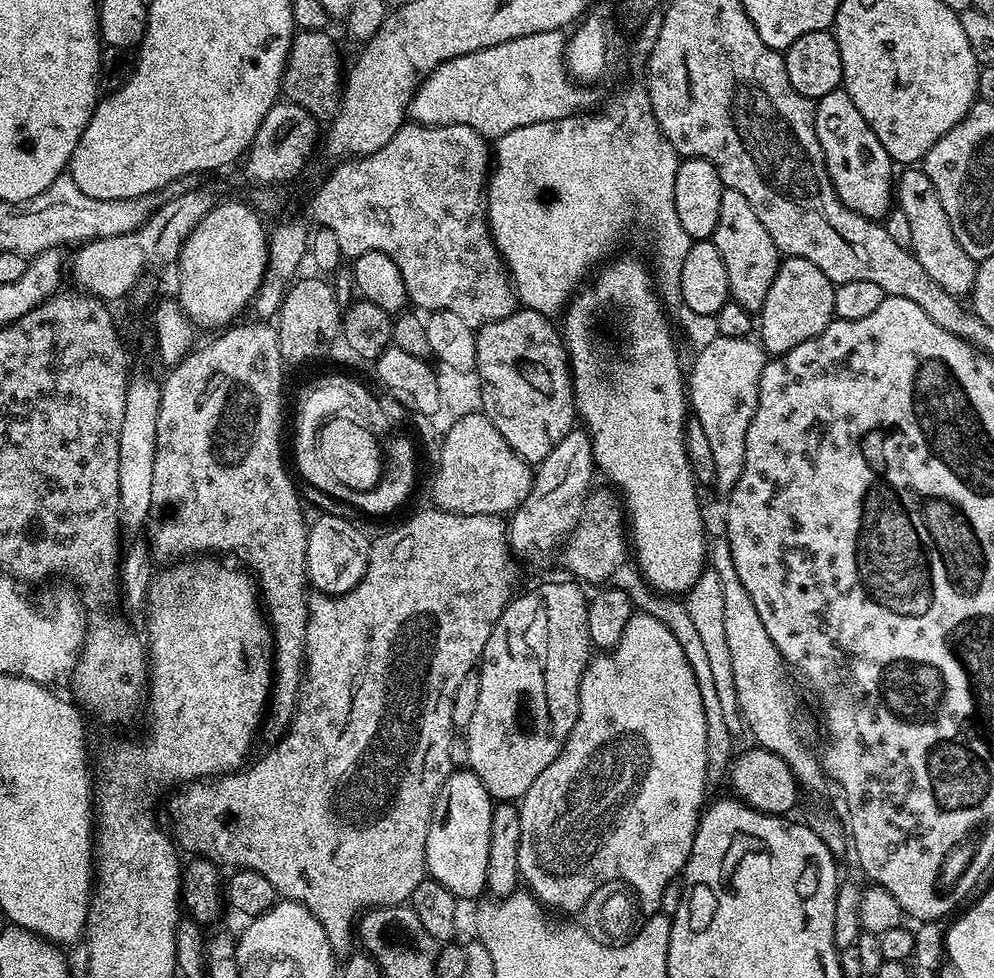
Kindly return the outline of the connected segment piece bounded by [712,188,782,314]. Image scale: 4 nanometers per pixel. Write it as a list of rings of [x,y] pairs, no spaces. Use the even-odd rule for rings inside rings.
[[[725,188],[722,194],[722,210],[718,210],[718,226],[712,240],[726,262],[726,274],[730,277],[730,297],[747,312],[759,313],[766,302],[766,293],[770,291],[770,282],[778,274],[782,253],[774,246],[774,238],[766,234],[766,226],[754,214],[754,206],[746,202],[742,194],[733,188]]]

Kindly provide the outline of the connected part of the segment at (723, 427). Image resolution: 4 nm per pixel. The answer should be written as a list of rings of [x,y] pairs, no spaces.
[[[718,335],[710,346],[695,353],[696,361],[690,364],[690,373],[686,378],[686,390],[689,394],[690,408],[695,423],[706,430],[710,438],[710,451],[716,463],[717,489],[730,490],[742,478],[744,459],[746,458],[746,436],[754,410],[758,406],[760,379],[766,363],[766,353],[755,339],[743,336],[730,338]]]

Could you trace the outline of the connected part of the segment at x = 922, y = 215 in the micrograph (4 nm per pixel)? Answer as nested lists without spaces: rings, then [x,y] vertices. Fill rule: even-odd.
[[[908,166],[901,172],[904,173],[901,176],[899,173],[898,179],[895,181],[894,194],[898,199],[898,207],[910,221],[912,255],[918,258],[918,262],[922,262],[922,270],[926,270],[926,274],[930,274],[930,278],[934,278],[934,282],[938,282],[938,286],[942,286],[942,290],[946,290],[951,296],[957,298],[967,297],[974,286],[977,261],[972,260],[970,254],[966,254],[966,250],[962,250],[962,246],[958,246],[958,238],[954,238],[954,226],[950,226],[950,218],[946,218],[946,210],[942,207],[942,198],[938,198],[938,190],[934,190],[934,182],[930,182],[923,167]]]

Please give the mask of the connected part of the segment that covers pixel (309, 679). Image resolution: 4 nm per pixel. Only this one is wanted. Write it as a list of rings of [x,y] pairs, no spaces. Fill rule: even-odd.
[[[428,506],[425,512],[414,513],[405,524],[398,525],[393,532],[388,532],[385,536],[378,537],[377,540],[373,539],[368,550],[366,574],[362,578],[362,582],[358,582],[358,586],[354,590],[350,590],[341,596],[326,596],[323,594],[309,595],[304,683],[300,689],[300,698],[296,701],[296,712],[292,716],[292,722],[288,725],[284,735],[276,742],[276,748],[270,749],[257,764],[249,763],[243,770],[237,770],[231,774],[225,774],[215,778],[194,780],[183,785],[179,790],[173,791],[176,793],[168,800],[168,816],[172,819],[170,835],[173,841],[175,841],[185,853],[188,851],[192,852],[188,854],[195,854],[197,857],[205,860],[213,860],[217,866],[229,864],[229,869],[232,870],[249,868],[258,874],[262,874],[262,878],[267,878],[268,881],[270,881],[270,886],[274,886],[277,897],[285,900],[293,900],[302,906],[306,906],[306,910],[310,910],[310,914],[314,914],[314,918],[322,924],[322,930],[326,932],[326,938],[330,942],[330,946],[337,957],[347,957],[349,953],[353,951],[354,929],[357,927],[358,921],[363,913],[367,912],[370,908],[394,908],[403,905],[405,902],[411,901],[414,890],[418,890],[420,883],[426,879],[426,869],[428,867],[428,863],[426,862],[426,834],[430,834],[432,807],[436,804],[436,799],[442,790],[442,786],[446,782],[446,778],[454,770],[449,755],[450,742],[454,735],[452,719],[450,718],[450,710],[454,710],[454,694],[458,690],[458,685],[462,683],[462,678],[466,678],[466,674],[470,674],[477,665],[479,665],[480,656],[484,652],[486,642],[490,642],[490,634],[494,630],[498,618],[502,618],[502,610],[506,607],[508,601],[513,599],[514,591],[512,592],[512,587],[516,584],[515,562],[517,563],[514,559],[514,553],[512,549],[508,547],[508,526],[504,516],[454,514],[453,512],[444,512],[441,508],[435,506]]]

